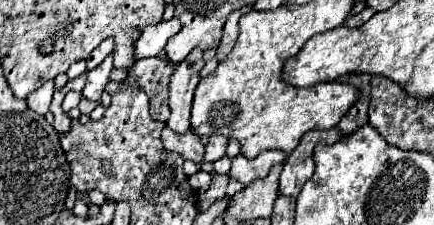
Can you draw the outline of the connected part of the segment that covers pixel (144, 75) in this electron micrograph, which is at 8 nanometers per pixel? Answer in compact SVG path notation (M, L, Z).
M149 57L149 59L139 59L131 69L127 79L121 83L109 83L107 93L113 95L113 91L123 89L127 85L139 85L149 97L151 103L151 117L157 121L167 121L169 119L169 105L167 105L167 95L169 95L169 79L175 71L175 65L171 65L163 57Z

